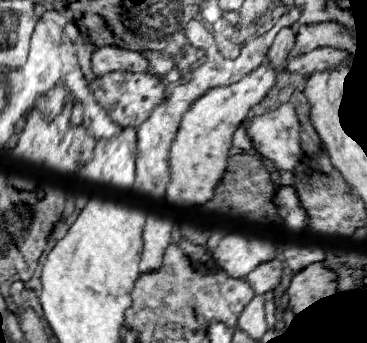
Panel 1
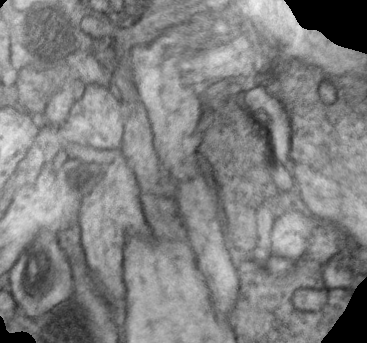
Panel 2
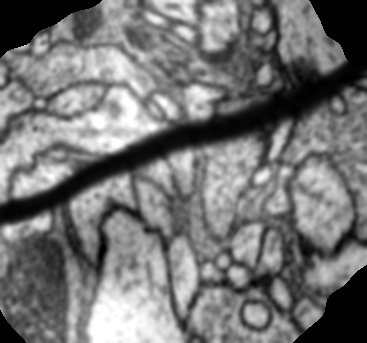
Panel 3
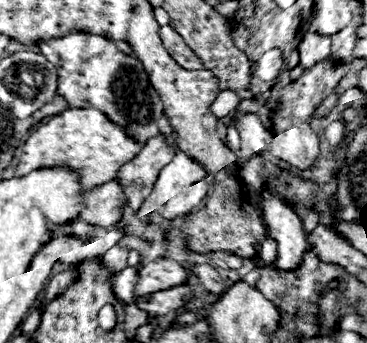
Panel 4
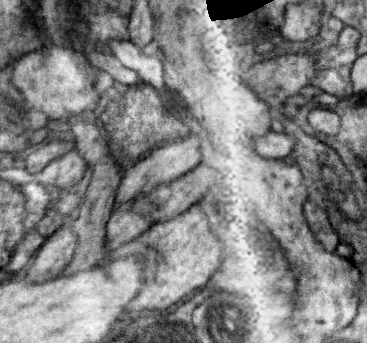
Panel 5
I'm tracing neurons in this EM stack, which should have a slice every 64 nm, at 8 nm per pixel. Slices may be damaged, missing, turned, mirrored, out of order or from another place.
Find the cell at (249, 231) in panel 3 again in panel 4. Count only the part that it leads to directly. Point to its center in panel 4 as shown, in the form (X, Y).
(163, 273)

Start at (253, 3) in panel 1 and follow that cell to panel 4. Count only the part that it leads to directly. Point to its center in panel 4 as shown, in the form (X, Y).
(299, 97)

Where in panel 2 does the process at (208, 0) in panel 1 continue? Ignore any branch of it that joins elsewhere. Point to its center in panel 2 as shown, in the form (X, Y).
(96, 3)

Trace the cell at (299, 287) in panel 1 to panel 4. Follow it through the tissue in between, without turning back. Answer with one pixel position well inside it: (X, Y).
(245, 322)

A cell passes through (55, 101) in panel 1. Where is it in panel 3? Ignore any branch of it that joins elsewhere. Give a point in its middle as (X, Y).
(128, 129)

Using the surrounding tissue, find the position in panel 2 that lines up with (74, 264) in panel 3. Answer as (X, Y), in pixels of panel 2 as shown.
(102, 310)

